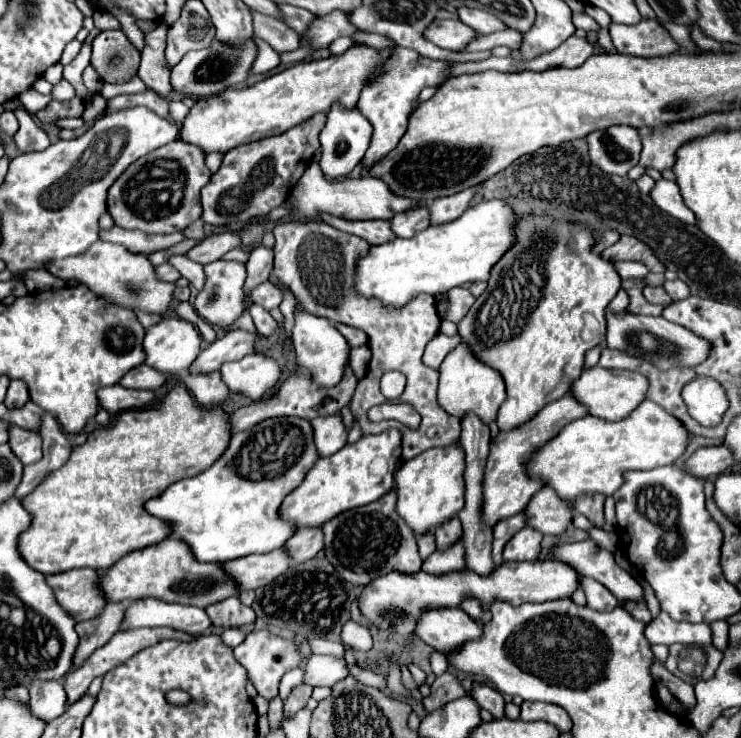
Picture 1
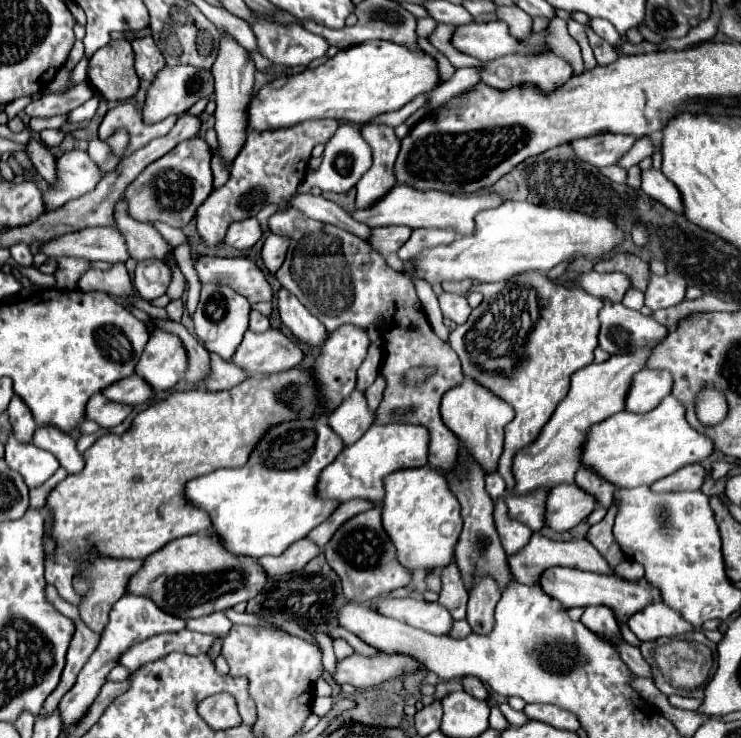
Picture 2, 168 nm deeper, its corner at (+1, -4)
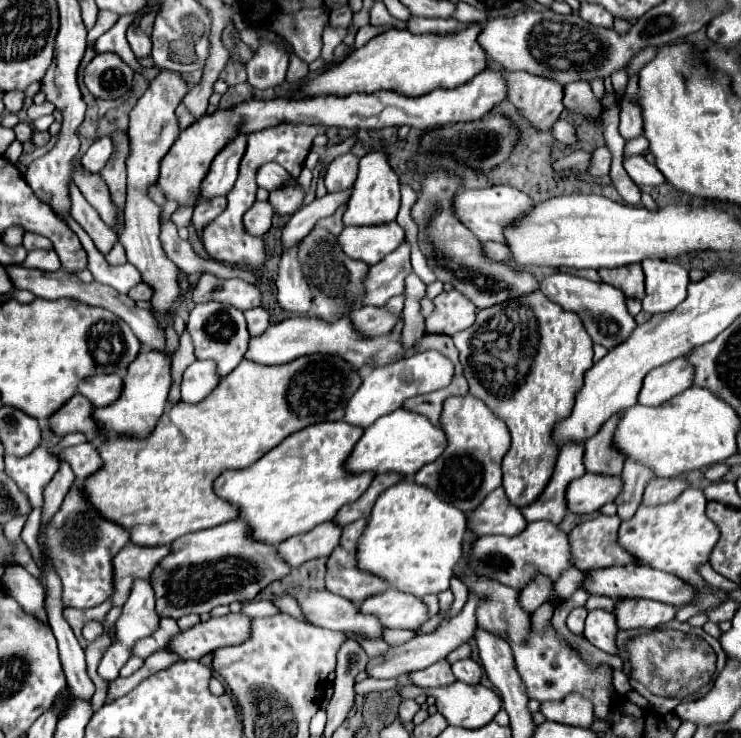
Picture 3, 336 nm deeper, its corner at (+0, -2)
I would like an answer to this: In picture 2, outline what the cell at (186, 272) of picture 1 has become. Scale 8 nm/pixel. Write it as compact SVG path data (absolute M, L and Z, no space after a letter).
M124 200L116 202L114 220L116 220L116 228L124 234L124 240L128 242L130 258L134 258L134 260L148 260L148 258L164 260L166 254L172 250L172 246L156 232L156 228L152 228L150 224L144 224L144 222L136 222L128 214Z

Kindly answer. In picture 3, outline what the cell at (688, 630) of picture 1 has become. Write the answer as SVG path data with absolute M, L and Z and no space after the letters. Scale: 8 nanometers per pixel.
M619 600L615 608L617 626L621 630L629 630L629 628L655 630L675 620L675 614L677 614L675 606L655 600Z

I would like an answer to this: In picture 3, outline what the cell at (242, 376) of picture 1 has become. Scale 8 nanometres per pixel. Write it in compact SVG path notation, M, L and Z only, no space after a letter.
M195 360L183 372L181 400L199 402L207 394L211 394L219 382L221 382L221 376L217 374L217 366L213 364L213 360Z

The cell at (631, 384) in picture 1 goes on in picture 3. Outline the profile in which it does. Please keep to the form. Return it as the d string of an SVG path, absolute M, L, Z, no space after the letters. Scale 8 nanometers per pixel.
M685 358L671 360L659 368L653 368L649 376L643 380L643 388L639 392L639 404L643 406L659 406L665 400L681 394L691 386L693 368Z

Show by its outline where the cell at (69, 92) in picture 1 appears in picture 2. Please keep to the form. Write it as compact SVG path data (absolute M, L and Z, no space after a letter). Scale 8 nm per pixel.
M90 98L88 102L84 102L82 106L78 106L76 110L72 110L68 114L68 122L70 124L76 124L76 122L82 122L82 120L90 120L94 116L96 108L98 108L98 100L96 98Z

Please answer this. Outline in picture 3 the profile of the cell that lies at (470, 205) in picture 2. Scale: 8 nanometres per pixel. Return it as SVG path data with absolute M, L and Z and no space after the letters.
M491 186L491 188L483 188L483 190L463 190L457 192L451 200L453 204L453 214L455 218L469 228L477 240L485 242L485 240L495 240L495 242L503 242L503 226L509 224L509 220L515 220L517 216L523 216L533 202L529 200L529 196L525 196L521 190L511 188L511 186Z

